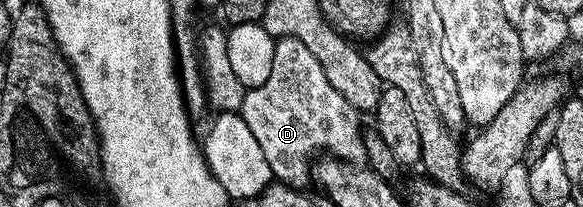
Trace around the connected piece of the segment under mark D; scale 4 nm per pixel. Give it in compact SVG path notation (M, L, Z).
M276 40L271 75L263 85L246 90L239 114L247 121L247 129L251 129L255 141L259 141L259 149L263 149L267 165L271 165L274 180L291 187L304 188L305 182L311 179L309 155L316 151L325 151L321 153L354 165L366 162L362 116L327 81L322 65L301 40Z

